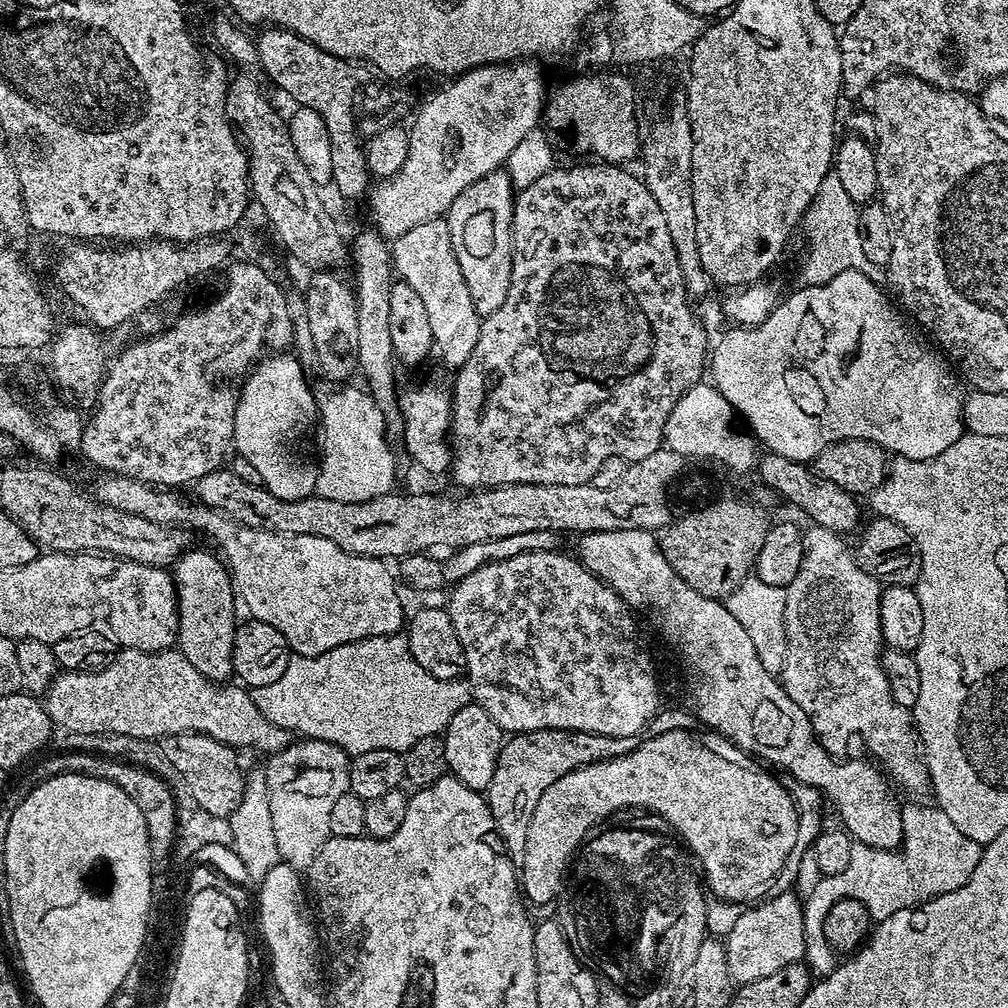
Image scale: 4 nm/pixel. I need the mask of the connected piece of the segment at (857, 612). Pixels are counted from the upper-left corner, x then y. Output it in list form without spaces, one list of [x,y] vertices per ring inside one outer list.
[[[817,526],[810,528],[804,532],[802,566],[786,589],[786,658],[778,679],[788,697],[802,706],[820,744],[830,755],[847,757],[848,743],[860,739],[869,752],[865,753],[883,769],[893,785],[908,792],[920,792],[923,788],[925,791],[929,787],[928,770],[918,747],[912,713],[894,702],[880,661],[886,647],[880,617],[882,585],[858,566],[853,549],[841,533]]]

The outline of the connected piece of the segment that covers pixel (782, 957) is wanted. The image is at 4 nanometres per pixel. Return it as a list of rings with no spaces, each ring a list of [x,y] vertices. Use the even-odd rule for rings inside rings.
[[[784,890],[769,900],[761,902],[757,908],[748,908],[732,924],[728,932],[728,949],[724,956],[728,959],[727,975],[731,976],[737,985],[758,982],[758,978],[767,978],[782,970],[782,966],[790,966],[804,959],[804,906],[801,897],[796,897],[795,891]]]

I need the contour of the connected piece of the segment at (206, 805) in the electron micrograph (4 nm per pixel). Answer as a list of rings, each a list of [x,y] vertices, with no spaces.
[[[183,732],[177,736],[166,736],[163,737],[162,743],[166,750],[166,758],[170,758],[174,770],[178,770],[178,774],[182,774],[183,780],[186,781],[186,786],[190,786],[190,794],[199,808],[206,810],[206,814],[225,818],[231,816],[234,810],[238,810],[238,802],[242,802],[246,776],[243,771],[240,773],[240,760],[236,757],[239,756],[237,749],[209,736],[203,736],[200,732]]]

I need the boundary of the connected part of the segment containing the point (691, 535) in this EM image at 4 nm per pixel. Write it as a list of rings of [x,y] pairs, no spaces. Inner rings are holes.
[[[720,498],[713,504],[705,503],[705,508],[697,512],[688,512],[685,516],[678,515],[659,533],[660,548],[666,554],[666,562],[678,573],[684,581],[698,594],[711,600],[723,601],[739,586],[742,581],[753,575],[756,559],[762,550],[762,542],[766,542],[766,534],[770,527],[769,513],[759,504],[752,503],[751,499]]]

